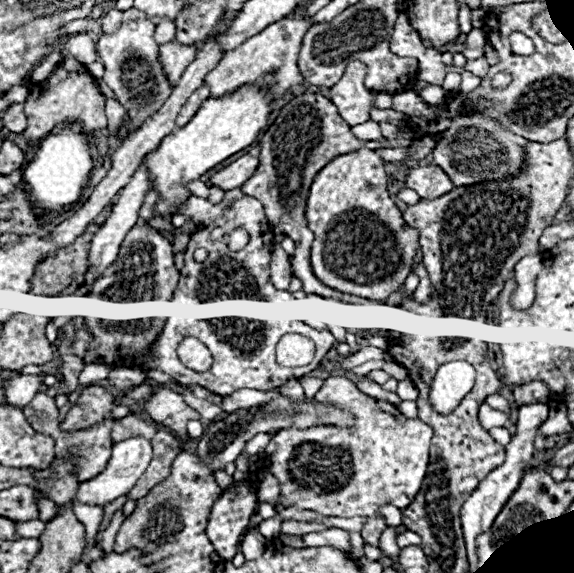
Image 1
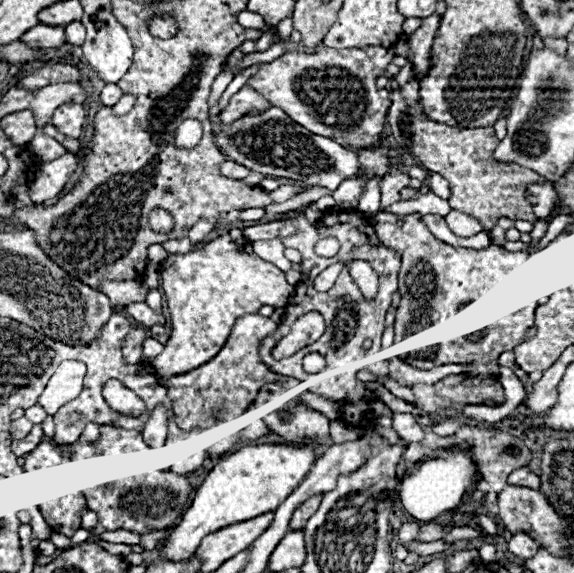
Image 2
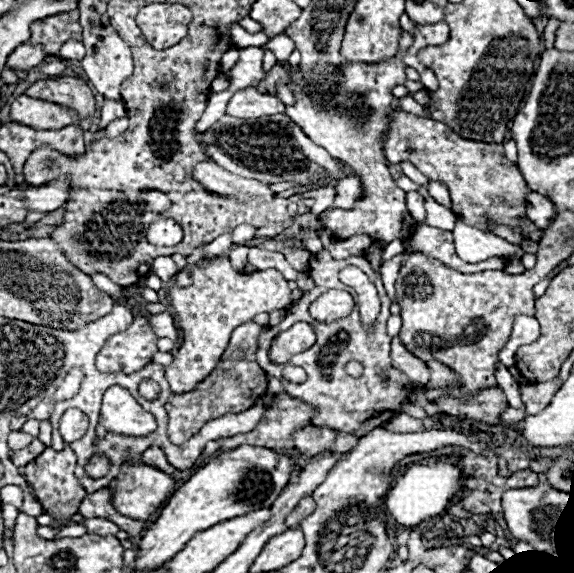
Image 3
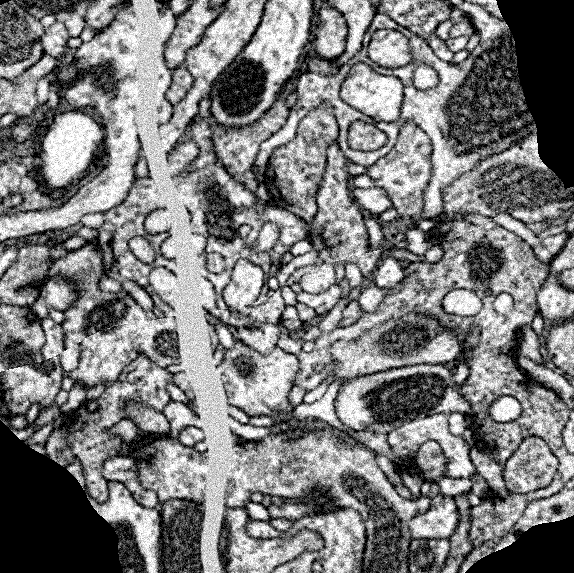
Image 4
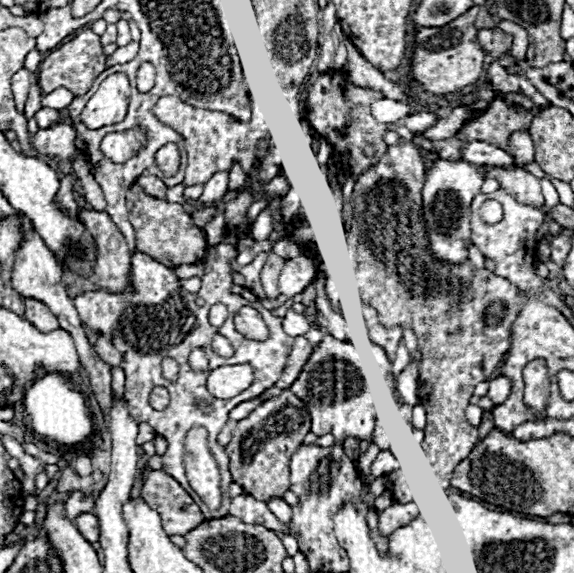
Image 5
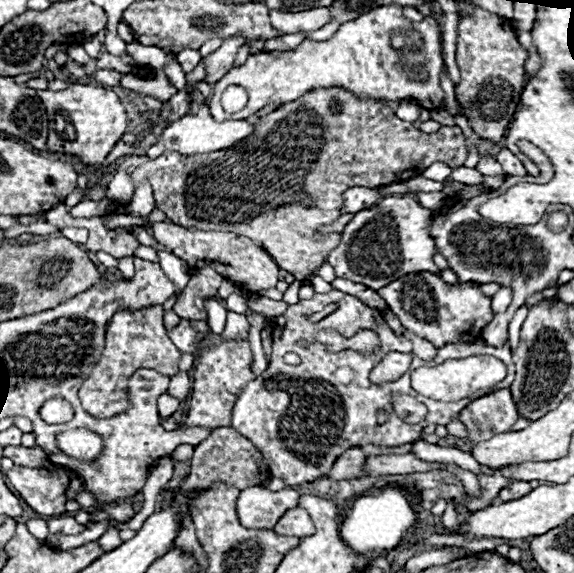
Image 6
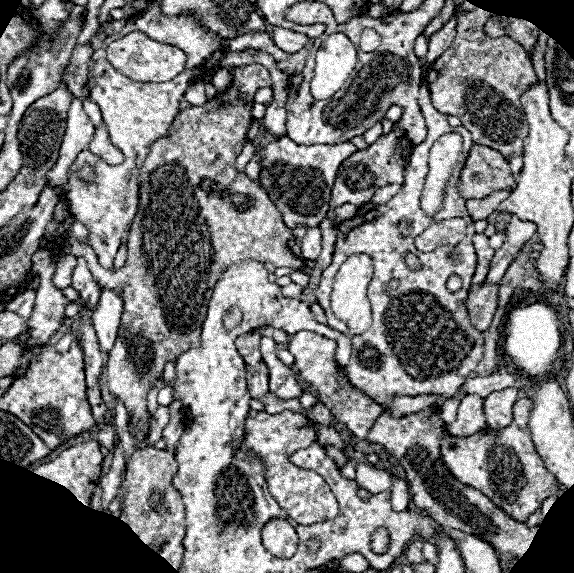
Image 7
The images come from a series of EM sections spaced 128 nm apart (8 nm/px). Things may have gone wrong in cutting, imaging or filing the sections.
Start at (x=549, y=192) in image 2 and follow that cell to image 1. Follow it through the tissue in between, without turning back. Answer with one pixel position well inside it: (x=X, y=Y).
(x=12, y=440)

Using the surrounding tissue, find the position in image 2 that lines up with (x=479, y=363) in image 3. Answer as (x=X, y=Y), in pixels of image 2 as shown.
(x=476, y=363)

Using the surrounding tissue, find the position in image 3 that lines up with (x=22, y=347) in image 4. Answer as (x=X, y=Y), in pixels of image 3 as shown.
(x=539, y=344)

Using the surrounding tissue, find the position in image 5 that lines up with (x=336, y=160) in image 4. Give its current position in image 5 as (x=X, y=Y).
(x=172, y=197)

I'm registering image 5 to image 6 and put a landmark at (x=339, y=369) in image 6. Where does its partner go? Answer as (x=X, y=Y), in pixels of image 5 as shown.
(x=196, y=352)

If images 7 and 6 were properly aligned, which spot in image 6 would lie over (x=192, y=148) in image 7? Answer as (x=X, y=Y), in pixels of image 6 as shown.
(x=355, y=140)

